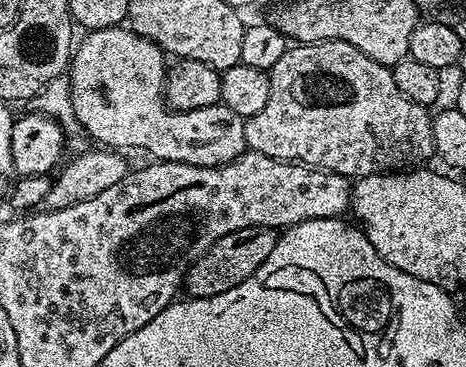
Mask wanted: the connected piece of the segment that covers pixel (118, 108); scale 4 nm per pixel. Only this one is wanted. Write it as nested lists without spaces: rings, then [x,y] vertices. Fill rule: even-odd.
[[[127,26],[87,32],[84,37],[80,44],[78,41],[69,65],[71,105],[78,127],[83,127],[95,139],[96,145],[112,150],[128,150],[143,144],[144,150],[151,155],[148,157],[156,161],[172,160],[189,166],[216,168],[235,159],[237,147],[231,141],[231,132],[223,121],[224,113],[218,107],[188,112],[177,112],[167,107],[163,99],[165,53],[162,48],[158,48],[149,38],[138,36]]]

